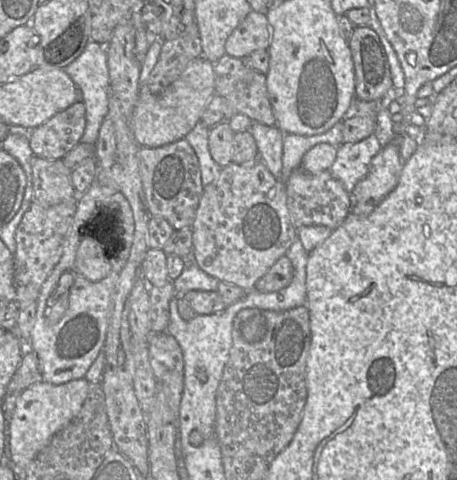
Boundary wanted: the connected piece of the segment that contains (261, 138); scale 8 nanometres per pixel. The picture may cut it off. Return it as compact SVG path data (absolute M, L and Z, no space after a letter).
M252 122L248 131L253 136L258 159L262 161L270 173L282 182L282 149L284 133L276 126L268 126L259 122Z

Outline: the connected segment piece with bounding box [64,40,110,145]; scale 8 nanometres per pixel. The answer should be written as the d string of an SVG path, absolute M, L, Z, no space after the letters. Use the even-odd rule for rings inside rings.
M89 40L82 53L66 66L64 71L70 76L75 85L81 89L84 97L86 126L80 142L95 145L101 124L109 111L110 79L105 46Z

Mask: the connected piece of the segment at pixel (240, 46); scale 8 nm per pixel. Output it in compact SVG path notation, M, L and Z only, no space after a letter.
M251 10L225 43L227 55L247 58L252 52L268 49L271 30L265 12Z

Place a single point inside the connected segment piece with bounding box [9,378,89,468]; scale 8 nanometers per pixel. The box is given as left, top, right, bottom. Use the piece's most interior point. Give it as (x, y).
(41, 410)

